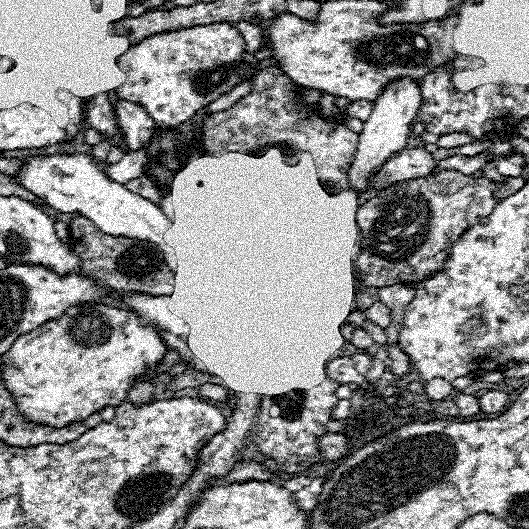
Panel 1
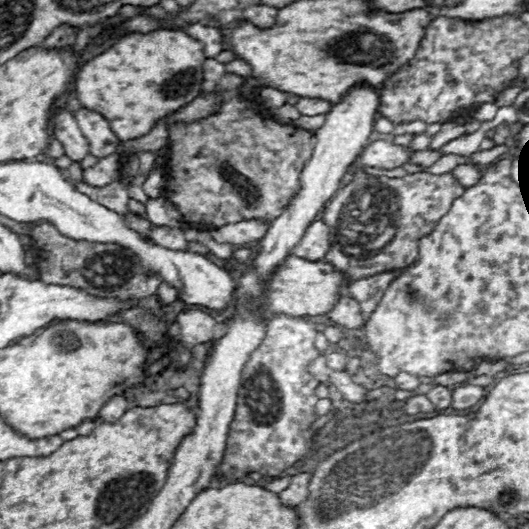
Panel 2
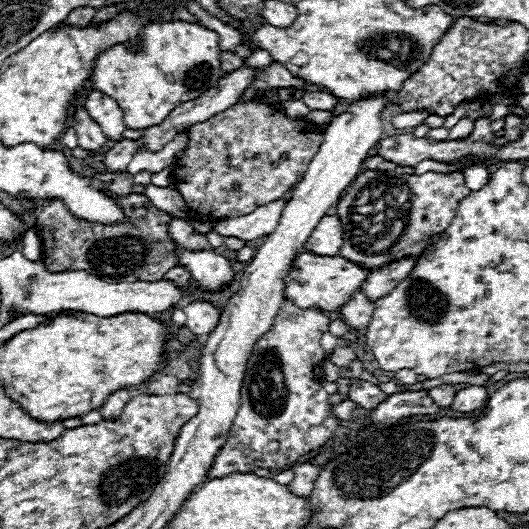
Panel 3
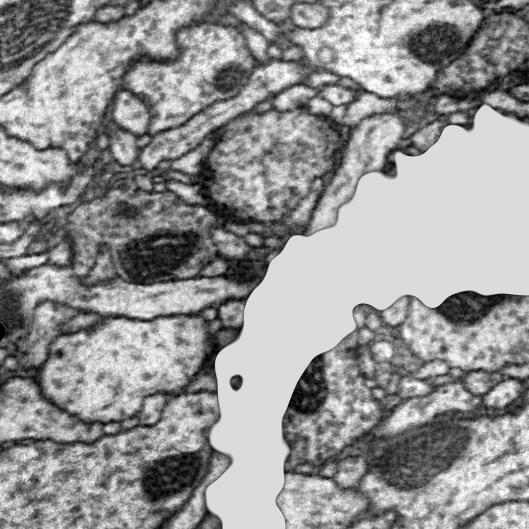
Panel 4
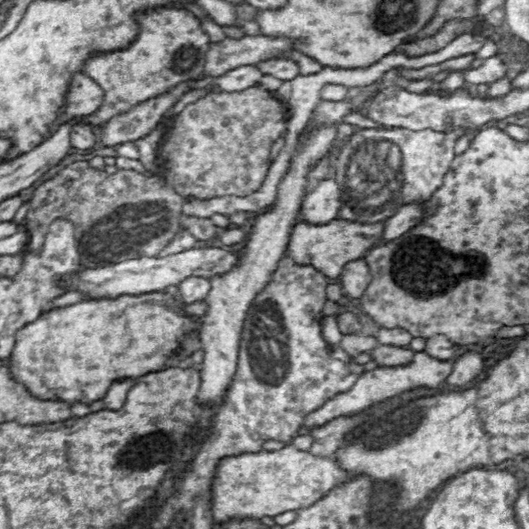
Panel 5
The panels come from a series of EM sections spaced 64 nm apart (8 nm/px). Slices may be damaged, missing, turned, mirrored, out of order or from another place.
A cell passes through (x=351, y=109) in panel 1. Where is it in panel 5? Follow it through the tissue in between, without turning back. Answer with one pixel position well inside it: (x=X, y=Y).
(x=284, y=70)

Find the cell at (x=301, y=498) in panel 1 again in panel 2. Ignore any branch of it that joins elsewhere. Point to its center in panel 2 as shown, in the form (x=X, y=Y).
(x=295, y=495)

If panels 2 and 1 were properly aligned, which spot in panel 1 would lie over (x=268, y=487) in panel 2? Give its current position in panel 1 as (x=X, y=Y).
(x=290, y=486)

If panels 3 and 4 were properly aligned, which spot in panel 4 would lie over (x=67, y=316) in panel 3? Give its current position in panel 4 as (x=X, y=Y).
(x=101, y=319)

